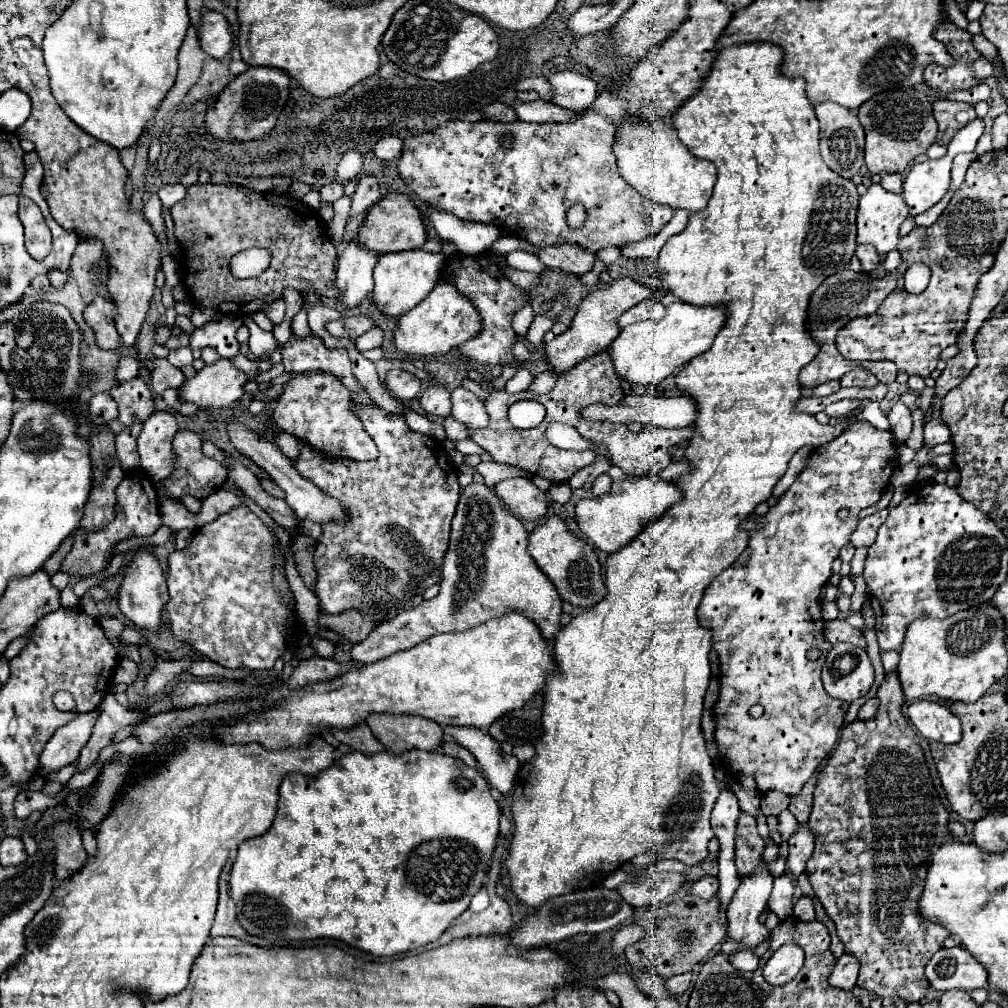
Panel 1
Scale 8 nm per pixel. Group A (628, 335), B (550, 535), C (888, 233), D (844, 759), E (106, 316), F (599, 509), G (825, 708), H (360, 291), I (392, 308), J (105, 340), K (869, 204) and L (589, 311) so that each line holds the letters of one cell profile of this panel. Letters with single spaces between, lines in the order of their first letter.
A
B
C K
D
E J
F
G
H
I
L

